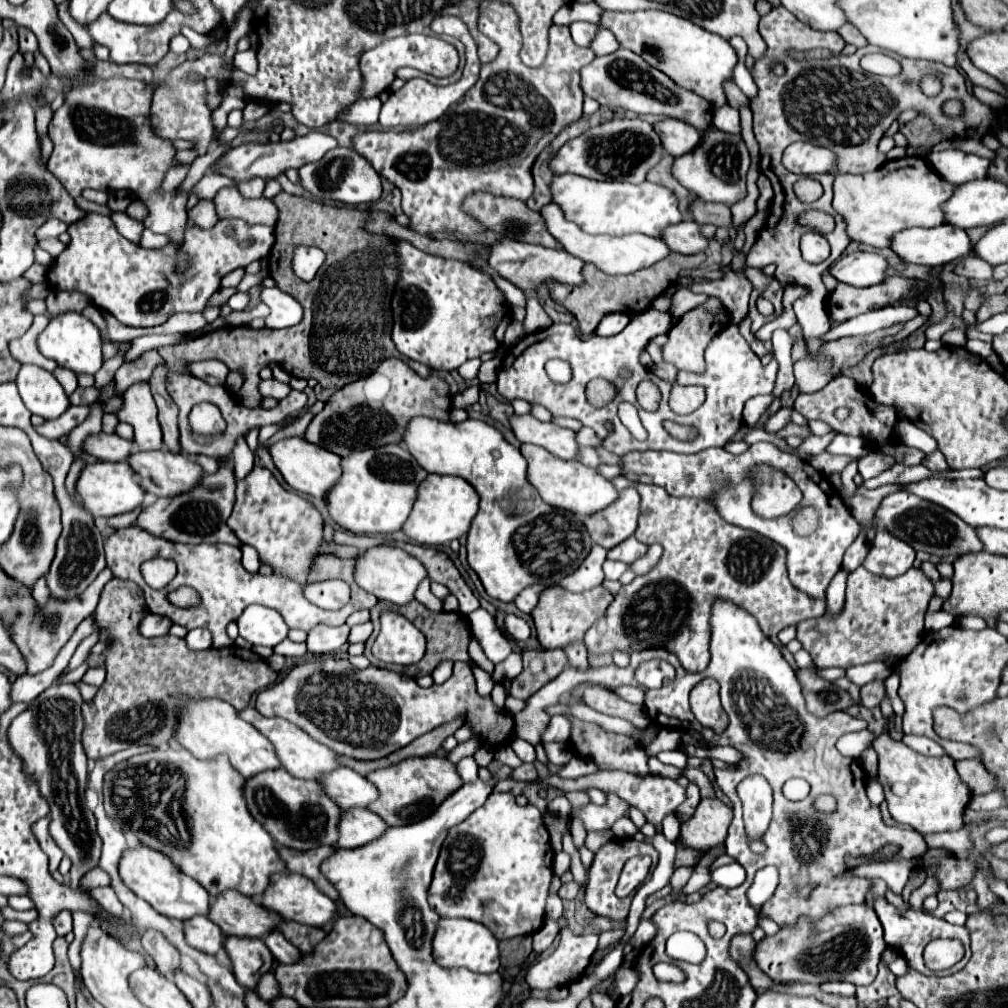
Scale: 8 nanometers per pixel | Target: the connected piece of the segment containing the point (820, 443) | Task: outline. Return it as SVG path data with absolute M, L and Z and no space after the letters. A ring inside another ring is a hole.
M835 433L825 435L825 437L809 435L809 437L805 437L805 439L803 439L803 443L797 447L797 453L801 455L801 459L803 459L803 455L817 455L817 453L825 451L825 447L831 443L831 439L833 439L833 437L835 437Z

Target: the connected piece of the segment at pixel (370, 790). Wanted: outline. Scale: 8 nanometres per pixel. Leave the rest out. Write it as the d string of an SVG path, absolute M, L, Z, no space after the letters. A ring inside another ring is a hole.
M349 767L333 771L333 775L329 775L329 779L325 779L325 783L321 785L325 787L325 791L329 791L331 799L337 801L337 805L345 811L355 807L367 809L373 801L377 801L377 787L373 787L367 777Z

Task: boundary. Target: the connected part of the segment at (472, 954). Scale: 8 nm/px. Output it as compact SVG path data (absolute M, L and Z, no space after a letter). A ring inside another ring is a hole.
M439 919L437 935L433 937L433 955L441 967L465 967L475 973L493 973L501 967L499 941L485 925L469 919Z

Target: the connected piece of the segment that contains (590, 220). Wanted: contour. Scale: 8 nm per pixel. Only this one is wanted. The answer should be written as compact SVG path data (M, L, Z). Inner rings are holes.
M565 173L553 179L551 191L553 201L557 201L557 205L565 211L565 217L591 235L643 233L649 237L661 237L669 225L677 225L685 217L675 193L651 181L633 185L625 181L595 181Z

